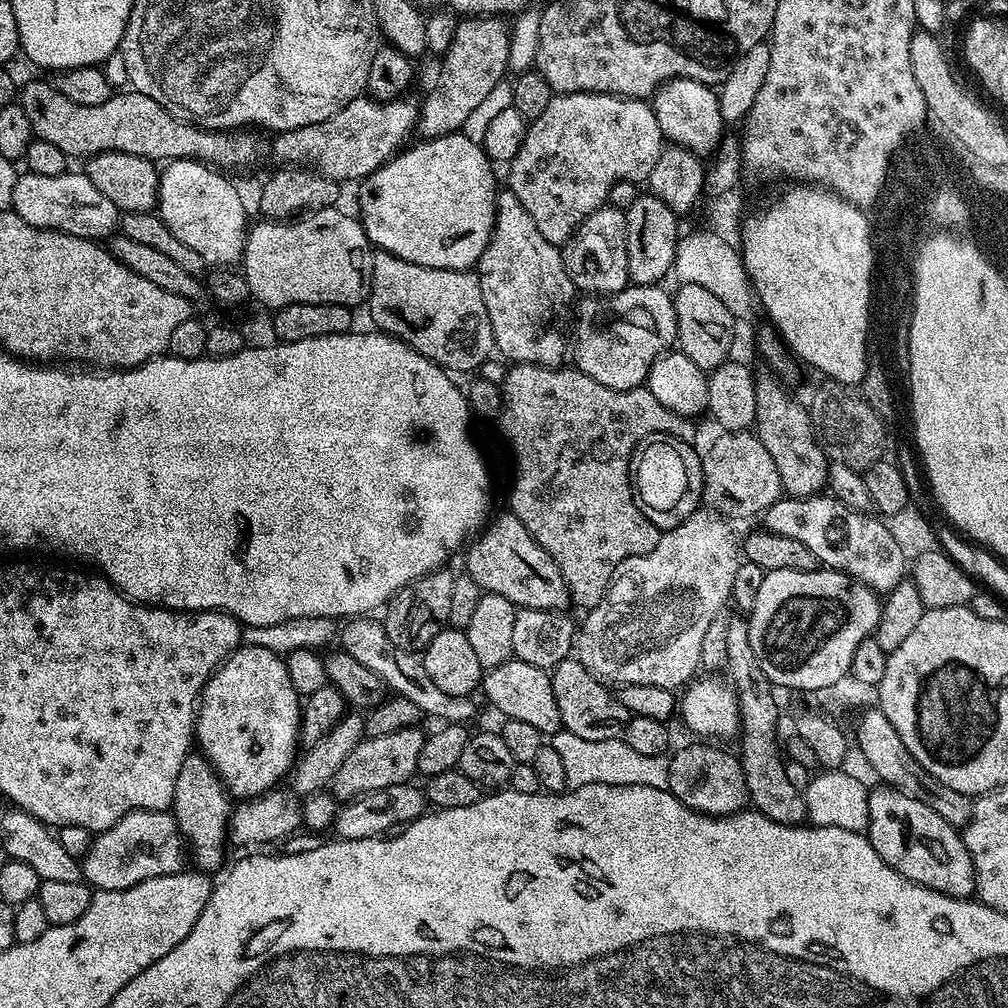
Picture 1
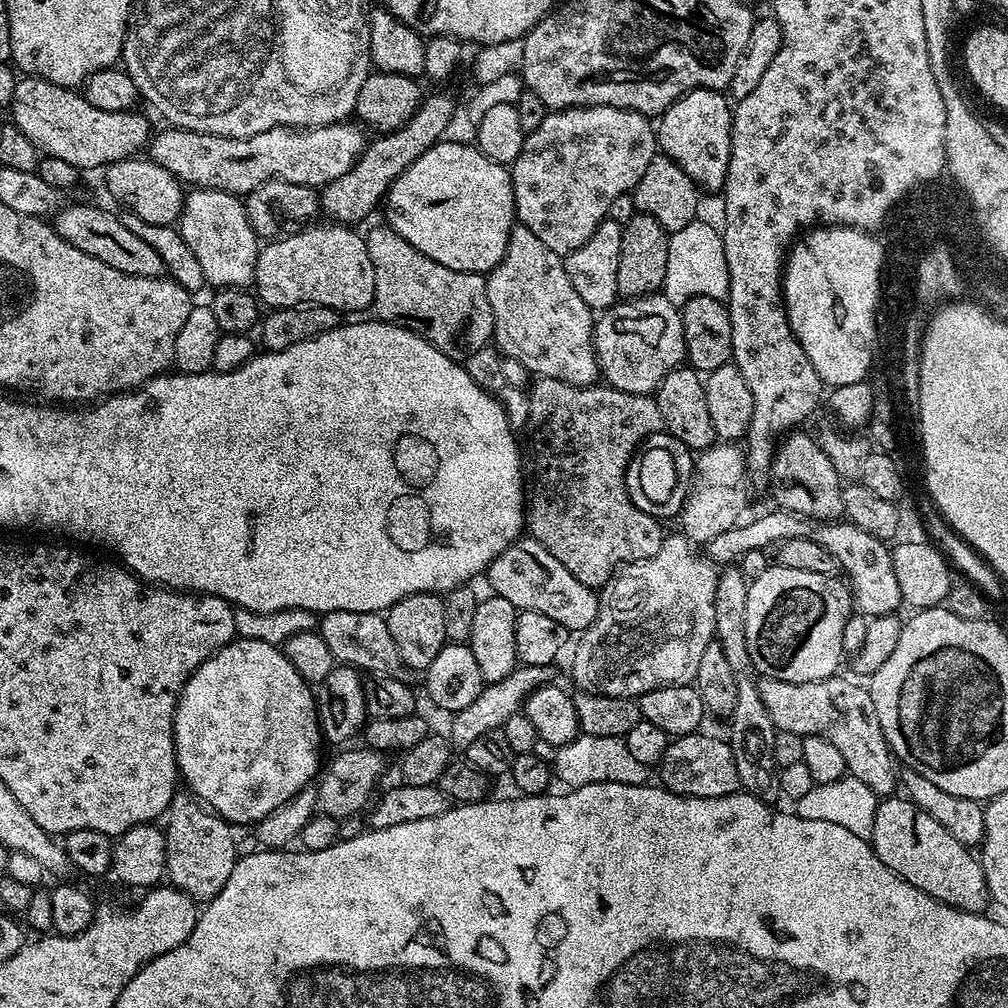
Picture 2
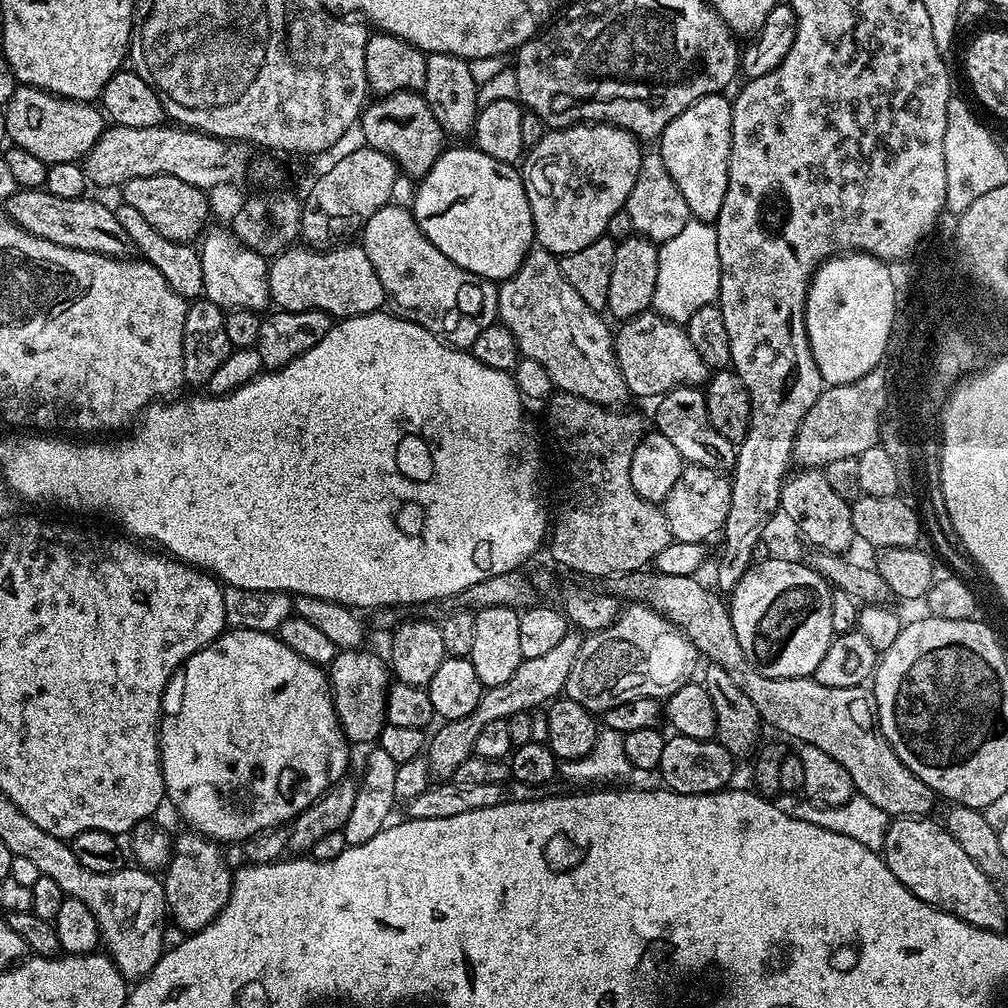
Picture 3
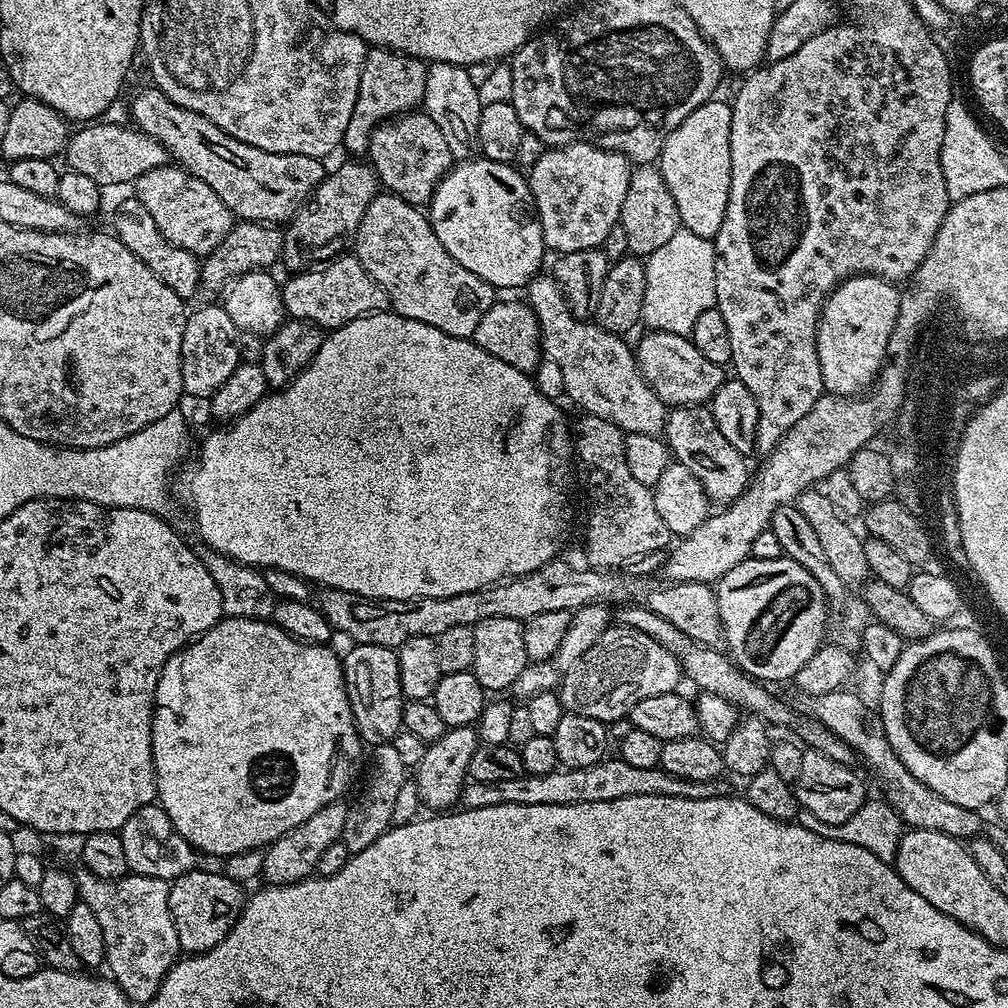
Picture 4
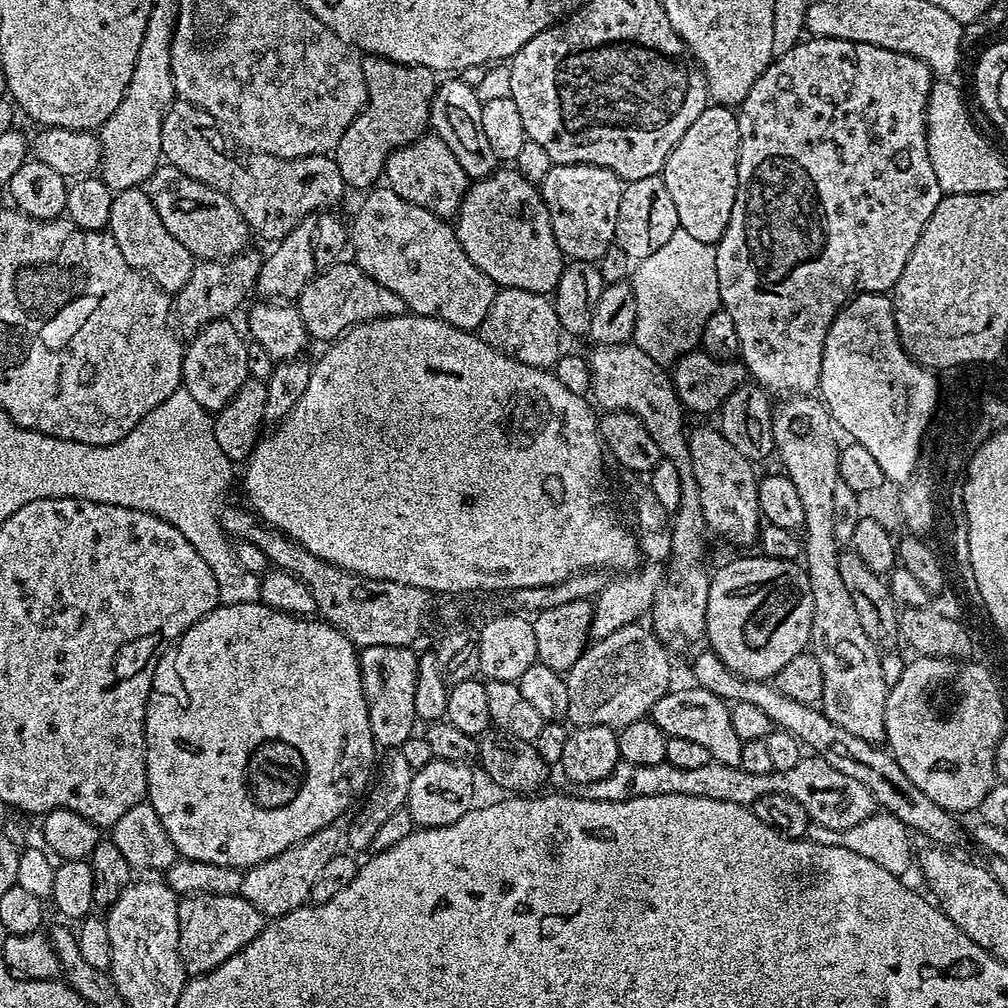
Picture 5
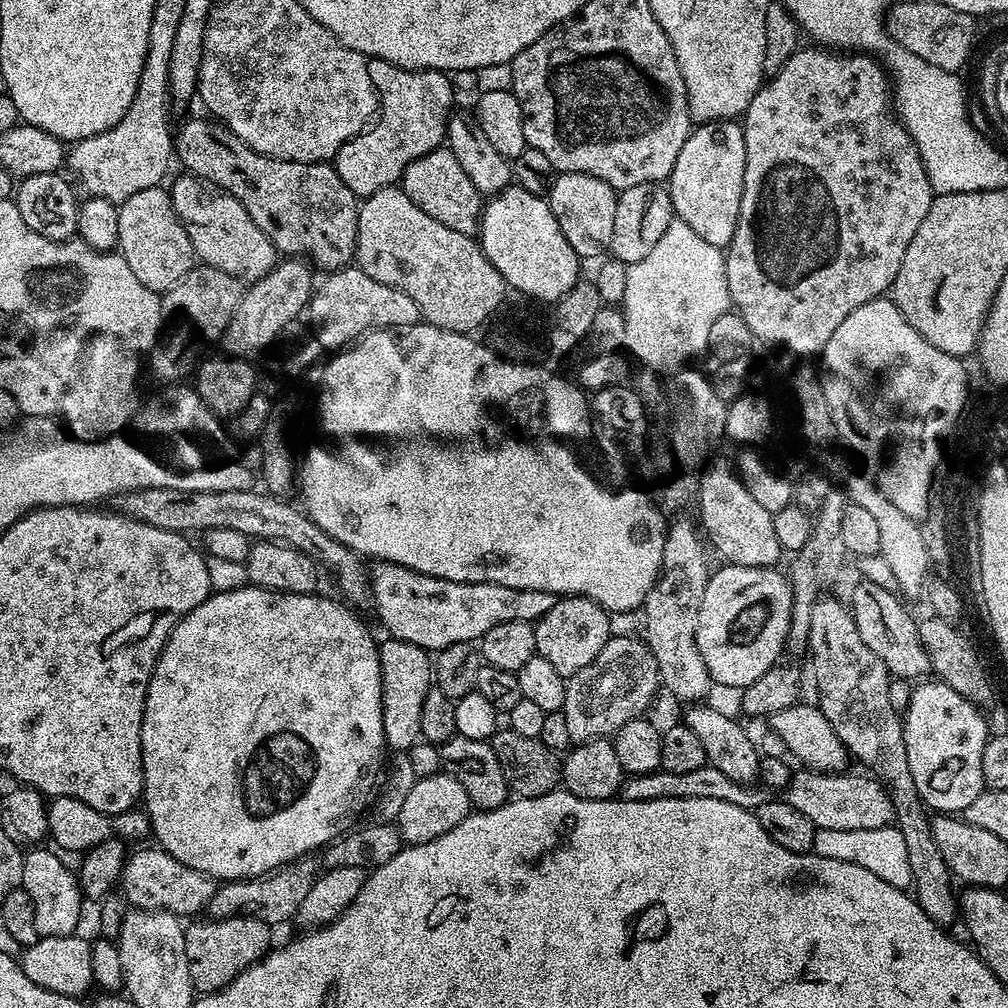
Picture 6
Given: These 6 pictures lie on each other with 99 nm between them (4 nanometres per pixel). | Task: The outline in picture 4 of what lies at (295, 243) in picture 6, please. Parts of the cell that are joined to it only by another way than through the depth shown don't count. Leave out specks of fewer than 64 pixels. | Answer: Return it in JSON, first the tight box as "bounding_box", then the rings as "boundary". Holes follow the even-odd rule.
{"bounding_box":[131,86,326,225],"boundary":[[[155,86],[147,87],[132,100],[131,123],[163,145],[169,157],[185,172],[206,182],[206,186],[226,202],[233,217],[257,220],[260,224],[283,225],[291,221],[324,180],[326,167],[323,159],[302,154],[274,154],[238,142],[214,126],[210,118],[170,102]]]}

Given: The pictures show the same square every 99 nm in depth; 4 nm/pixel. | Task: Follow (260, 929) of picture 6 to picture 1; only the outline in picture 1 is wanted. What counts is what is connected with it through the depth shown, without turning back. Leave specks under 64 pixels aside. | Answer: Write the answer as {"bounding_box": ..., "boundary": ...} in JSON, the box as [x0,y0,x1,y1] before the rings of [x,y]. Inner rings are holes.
{"bounding_box":[170,754,233,874],"boundary":[[[189,754],[186,762],[182,762],[182,770],[178,770],[178,782],[174,782],[174,798],[170,811],[190,853],[191,863],[193,860],[196,863],[193,865],[205,874],[215,873],[215,868],[225,867],[224,840],[226,844],[230,836],[233,807],[233,801],[210,761],[203,754]]]}

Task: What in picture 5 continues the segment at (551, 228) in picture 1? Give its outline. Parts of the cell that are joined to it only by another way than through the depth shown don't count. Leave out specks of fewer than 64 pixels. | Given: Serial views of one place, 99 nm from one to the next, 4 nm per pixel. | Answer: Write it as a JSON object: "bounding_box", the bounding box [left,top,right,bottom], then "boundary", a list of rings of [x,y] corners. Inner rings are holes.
{"bounding_box":[539,164,625,262],"boundary":[[[553,164],[550,174],[539,184],[540,196],[550,214],[554,238],[568,260],[599,262],[614,247],[618,226],[618,205],[625,181],[618,174],[593,164]]]}

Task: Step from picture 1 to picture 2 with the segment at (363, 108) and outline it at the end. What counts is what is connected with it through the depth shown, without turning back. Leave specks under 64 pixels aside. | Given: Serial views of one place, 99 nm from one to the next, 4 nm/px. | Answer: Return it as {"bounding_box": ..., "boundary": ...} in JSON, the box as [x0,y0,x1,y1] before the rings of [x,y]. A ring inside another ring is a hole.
{"bounding_box":[146,122,366,198],"boundary":[[[341,122],[327,124],[321,128],[275,128],[246,138],[230,138],[175,126],[164,126],[157,136],[155,133],[149,139],[146,156],[185,185],[192,184],[188,186],[222,190],[229,192],[231,196],[241,198],[247,197],[248,193],[271,180],[294,182],[307,188],[320,190],[325,184],[334,182],[334,178],[340,178],[342,174],[346,174],[346,170],[350,170],[357,158],[364,153],[366,135],[364,136],[363,131],[365,132],[365,129],[359,123]]]}

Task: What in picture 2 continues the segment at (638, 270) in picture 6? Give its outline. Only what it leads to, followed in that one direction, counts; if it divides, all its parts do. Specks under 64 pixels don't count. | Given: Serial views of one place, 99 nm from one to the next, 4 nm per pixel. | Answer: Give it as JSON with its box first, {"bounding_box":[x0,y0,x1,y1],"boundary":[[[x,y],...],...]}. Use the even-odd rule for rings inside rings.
{"bounding_box":[662,220,730,306],"boundary":[[[692,220],[690,226],[682,226],[682,230],[671,233],[668,238],[666,278],[662,295],[677,306],[682,306],[690,298],[699,296],[723,301],[728,298],[730,274],[726,266],[724,238],[717,225],[715,228],[712,224],[703,224],[702,220]]]}

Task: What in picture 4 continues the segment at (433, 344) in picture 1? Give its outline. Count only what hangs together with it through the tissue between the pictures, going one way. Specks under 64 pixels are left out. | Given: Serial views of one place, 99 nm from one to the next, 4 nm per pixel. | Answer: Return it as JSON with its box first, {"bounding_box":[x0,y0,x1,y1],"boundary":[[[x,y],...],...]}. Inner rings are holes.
{"bounding_box":[354,194,494,338],"boundary":[[[377,194],[370,206],[366,206],[366,214],[356,231],[354,255],[366,274],[370,274],[370,278],[374,278],[374,282],[386,290],[391,311],[414,322],[426,322],[426,326],[434,326],[451,336],[472,338],[478,322],[494,303],[492,285],[478,278],[478,274],[470,274],[462,262],[455,260],[446,246],[438,242],[438,234],[434,234],[427,215],[417,205],[406,202],[400,196]]]}

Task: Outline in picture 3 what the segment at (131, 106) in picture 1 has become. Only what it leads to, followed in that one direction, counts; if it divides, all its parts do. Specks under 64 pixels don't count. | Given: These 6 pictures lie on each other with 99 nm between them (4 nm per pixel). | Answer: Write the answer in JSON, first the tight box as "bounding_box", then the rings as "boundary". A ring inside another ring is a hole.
{"bounding_box":[2,84,106,165],"boundary":[[[29,84],[17,86],[10,102],[3,105],[2,114],[6,118],[8,140],[48,165],[83,161],[106,129],[106,117],[95,103],[66,100]]]}

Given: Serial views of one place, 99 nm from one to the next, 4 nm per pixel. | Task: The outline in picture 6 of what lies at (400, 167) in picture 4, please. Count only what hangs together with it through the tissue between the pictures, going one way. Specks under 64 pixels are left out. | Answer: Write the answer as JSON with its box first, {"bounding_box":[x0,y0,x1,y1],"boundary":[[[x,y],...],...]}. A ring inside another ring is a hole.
{"bounding_box":[402,146,482,237],"boundary":[[[447,146],[438,147],[430,154],[410,162],[402,177],[402,187],[410,202],[414,202],[414,206],[426,210],[426,214],[442,222],[442,226],[450,226],[450,230],[458,230],[458,234],[470,237],[479,233],[482,197],[474,182],[470,182],[466,170],[462,170],[458,158],[454,158]]]}

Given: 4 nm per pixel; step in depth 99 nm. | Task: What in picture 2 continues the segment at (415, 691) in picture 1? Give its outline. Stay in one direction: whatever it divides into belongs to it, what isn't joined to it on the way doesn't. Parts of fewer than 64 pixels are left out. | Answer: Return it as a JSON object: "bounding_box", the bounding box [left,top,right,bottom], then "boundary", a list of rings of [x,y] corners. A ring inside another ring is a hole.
{"bounding_box":[318,610,414,681],"boundary":[[[358,610],[326,612],[319,617],[318,631],[326,646],[330,646],[330,654],[341,665],[355,668],[373,677],[397,676],[399,680],[407,681],[413,679],[414,673],[402,662],[398,646],[394,646],[394,638],[390,638],[387,619],[381,613]]]}

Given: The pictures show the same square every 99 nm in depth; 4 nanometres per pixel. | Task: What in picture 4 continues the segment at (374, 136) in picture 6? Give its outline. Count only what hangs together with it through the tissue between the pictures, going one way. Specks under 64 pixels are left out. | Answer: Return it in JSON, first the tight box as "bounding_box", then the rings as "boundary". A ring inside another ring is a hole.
{"bounding_box":[343,47,427,153],"boundary":[[[369,47],[362,62],[362,78],[358,78],[358,102],[354,102],[354,114],[350,114],[350,126],[346,126],[343,151],[367,153],[372,131],[378,125],[415,109],[424,99],[427,73],[423,60],[389,48]]]}

